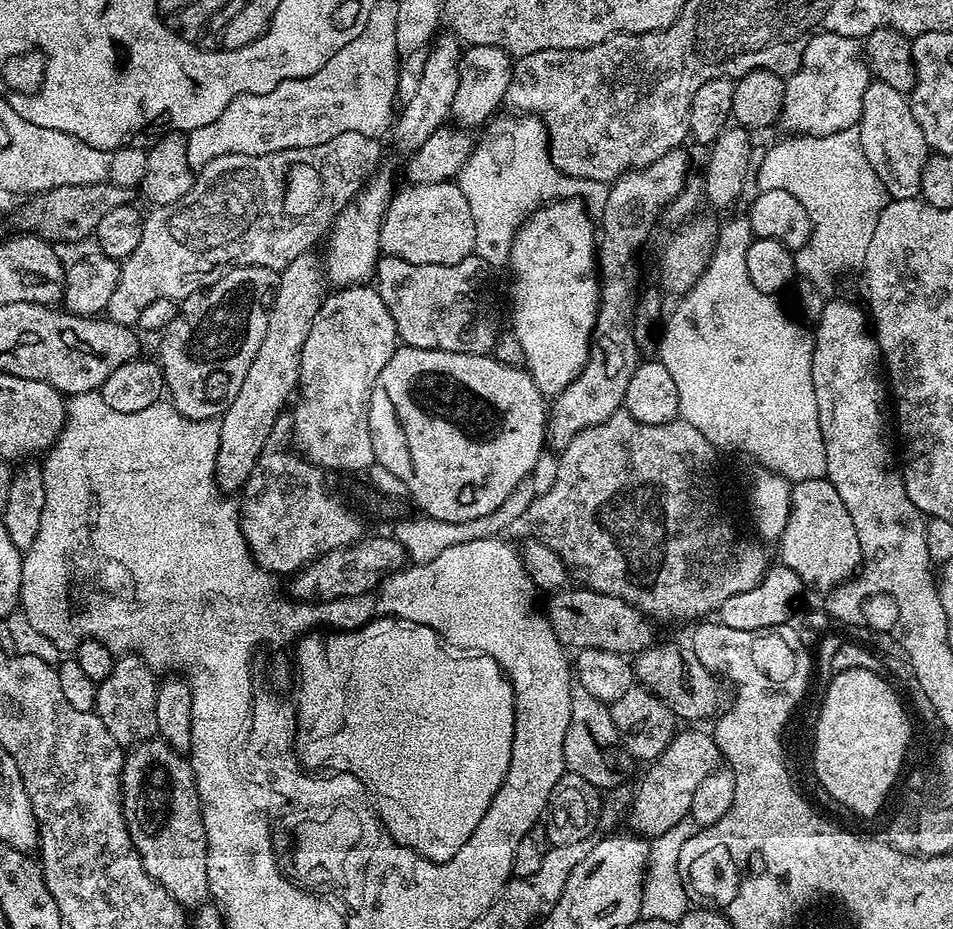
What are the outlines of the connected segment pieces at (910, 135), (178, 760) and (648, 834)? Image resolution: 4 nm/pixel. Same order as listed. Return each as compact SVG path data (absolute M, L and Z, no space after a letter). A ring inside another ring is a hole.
M873 79L862 98L862 114L858 125L860 149L866 162L872 165L884 183L888 200L914 200L920 196L920 183L924 164L930 155L922 126L918 126L916 115L912 112L909 97L886 86L886 82Z
M161 738L137 743L131 751L124 758L124 769L120 775L120 791L124 797L124 820L128 824L132 844L142 858L142 866L146 874L150 874L150 878L157 880L168 894L180 903L181 908L199 909L210 896L208 843L200 813L200 800L196 796L196 779L192 773L189 757L177 752Z
M688 726L677 731L672 740L662 750L662 754L647 765L644 777L632 796L633 833L644 838L657 838L666 834L674 826L686 820L692 810L694 790L713 772L721 767L722 757L716 740L707 731L699 732L699 727Z

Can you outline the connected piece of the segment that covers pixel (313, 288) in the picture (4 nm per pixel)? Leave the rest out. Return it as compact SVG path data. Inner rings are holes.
M309 250L294 258L294 262L290 262L279 273L276 301L272 303L272 311L268 313L266 338L262 338L262 346L258 346L258 354L255 355L238 394L219 417L216 484L225 494L236 494L243 489L258 458L272 439L274 426L285 411L284 403L293 399L300 383L302 346L326 295L326 276L321 271L321 261L314 252Z

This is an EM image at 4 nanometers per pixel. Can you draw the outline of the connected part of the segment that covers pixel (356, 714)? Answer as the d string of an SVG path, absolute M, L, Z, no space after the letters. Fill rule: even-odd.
M381 615L380 620L369 619L360 628L352 632L328 630L322 636L306 634L299 639L300 664L303 671L303 689L298 698L300 708L300 751L304 760L310 764L326 762L341 768L352 768L361 772L362 778L372 784L373 789L382 797L380 808L383 808L383 829L388 831L401 845L411 846L414 850L433 852L435 855L445 855L456 849L464 837L472 832L472 826L479 820L479 814L484 811L488 797L495 792L496 784L504 773L508 762L509 743L512 733L512 708L508 686L498 671L498 666L487 665L488 680L480 680L476 672L460 665L461 660L454 655L440 639L439 632L430 626L401 620L398 616Z

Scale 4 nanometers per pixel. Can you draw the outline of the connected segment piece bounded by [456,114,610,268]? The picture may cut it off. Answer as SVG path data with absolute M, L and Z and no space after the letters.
M531 114L522 117L499 115L486 127L485 134L473 145L468 160L456 175L457 186L462 190L470 205L470 214L474 221L475 246L473 253L482 257L487 264L498 268L511 257L513 238L524 220L537 209L556 200L580 199L590 216L598 218L605 212L606 198L609 197L610 186L607 181L584 180L567 176L557 170L551 157L551 143L548 128L539 117Z

